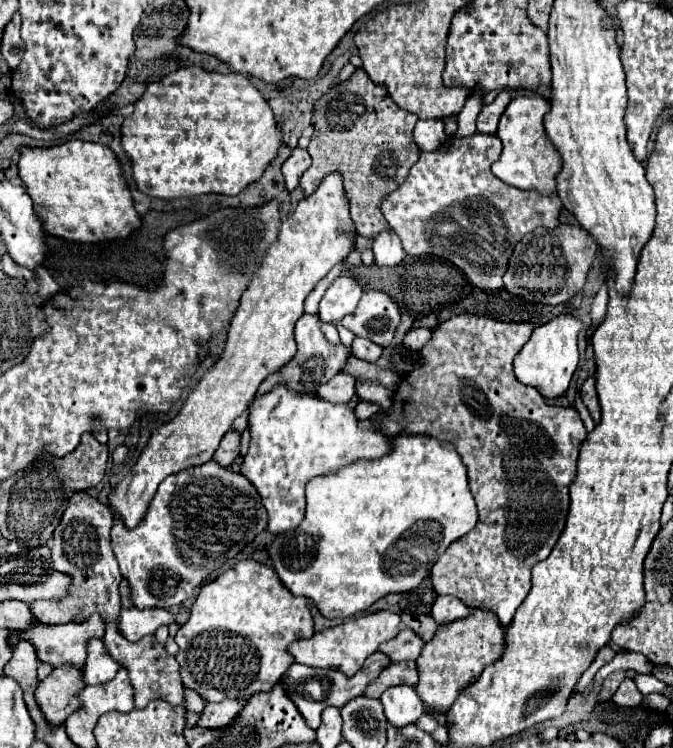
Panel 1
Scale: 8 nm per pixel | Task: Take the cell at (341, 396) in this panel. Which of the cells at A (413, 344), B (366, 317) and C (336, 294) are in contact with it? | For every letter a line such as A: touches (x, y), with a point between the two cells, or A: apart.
A: apart
B: apart
C: apart

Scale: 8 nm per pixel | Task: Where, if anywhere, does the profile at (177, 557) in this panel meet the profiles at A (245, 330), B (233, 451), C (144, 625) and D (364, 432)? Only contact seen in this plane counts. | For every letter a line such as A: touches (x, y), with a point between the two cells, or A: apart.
A: touches (155, 494)
B: touches (219, 463)
C: touches (150, 608)
D: touches (259, 496)

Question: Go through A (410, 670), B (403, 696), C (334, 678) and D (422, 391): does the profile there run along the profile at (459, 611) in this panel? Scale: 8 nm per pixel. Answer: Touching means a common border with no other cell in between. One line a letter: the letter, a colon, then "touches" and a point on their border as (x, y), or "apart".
A: apart
B: apart
C: apart
D: touches (457, 598)

